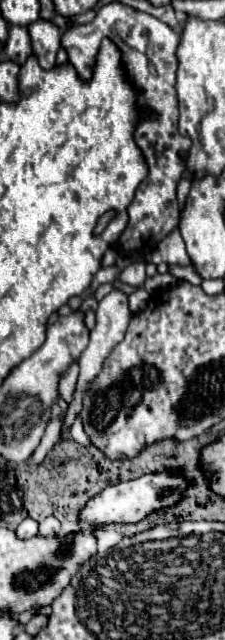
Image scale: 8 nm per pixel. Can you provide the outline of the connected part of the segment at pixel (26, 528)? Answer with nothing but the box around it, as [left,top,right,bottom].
[16,519,38,539]

